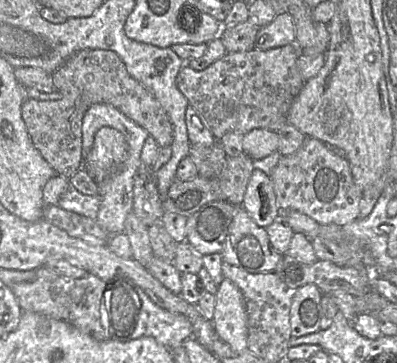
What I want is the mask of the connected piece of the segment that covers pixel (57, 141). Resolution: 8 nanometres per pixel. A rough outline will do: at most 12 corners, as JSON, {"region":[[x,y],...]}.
{"region":[[84,49],[53,73],[59,100],[22,118],[56,174],[83,168],[82,120],[107,103],[168,147],[172,124],[113,51]]}

